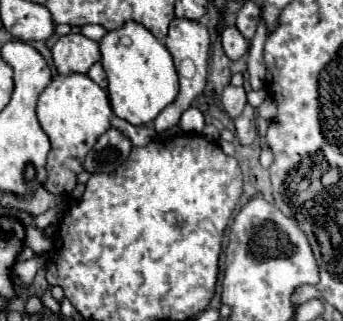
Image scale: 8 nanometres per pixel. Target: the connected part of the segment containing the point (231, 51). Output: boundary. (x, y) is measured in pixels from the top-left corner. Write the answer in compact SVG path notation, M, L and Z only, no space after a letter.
M229 25L229 27L225 27L225 29L221 31L221 41L223 41L223 51L225 51L225 55L227 55L231 61L241 59L241 57L249 51L249 45L251 45L251 41L245 39L245 37L237 31L237 27L233 27L233 25Z

